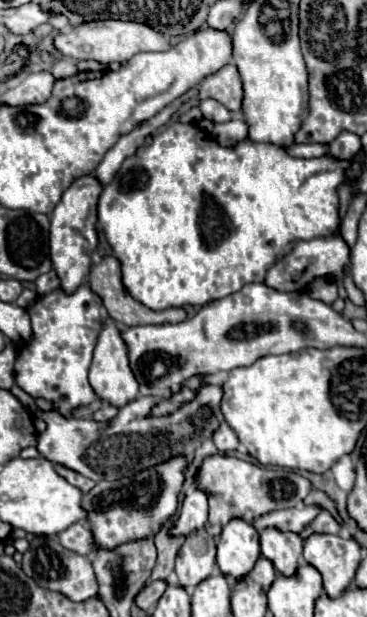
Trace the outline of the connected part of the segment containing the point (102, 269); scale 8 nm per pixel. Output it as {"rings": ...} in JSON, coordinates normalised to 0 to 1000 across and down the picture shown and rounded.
{"rings":[[[283,417],[272,429],[262,429],[245,442],[245,465],[256,475],[267,475],[294,501],[294,511],[338,530],[365,530],[365,527],[436,527],[436,524],[496,524],[512,511],[501,501],[447,501],[447,504],[414,504],[392,498],[381,488],[371,488],[338,465],[332,459],[332,436],[327,423],[316,417]]]}

